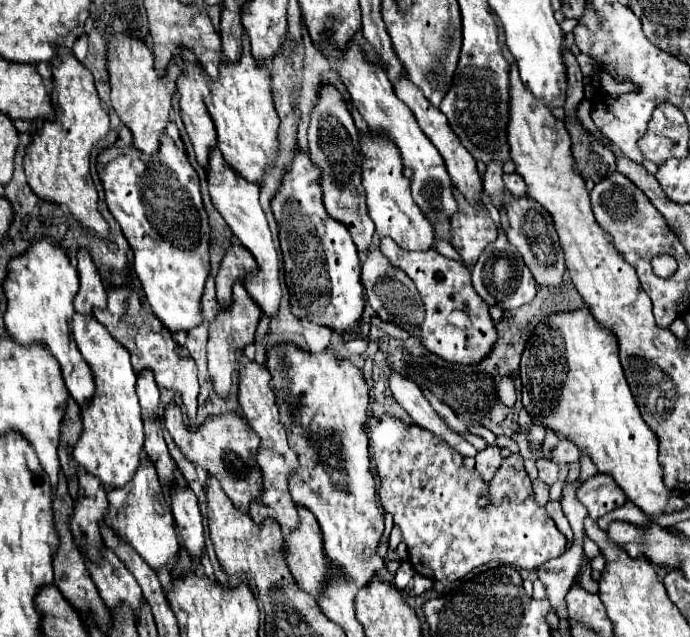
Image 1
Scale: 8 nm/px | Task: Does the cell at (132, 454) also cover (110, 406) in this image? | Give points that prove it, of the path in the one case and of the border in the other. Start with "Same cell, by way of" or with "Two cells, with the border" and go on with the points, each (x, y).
Same cell, by way of (123, 454)

